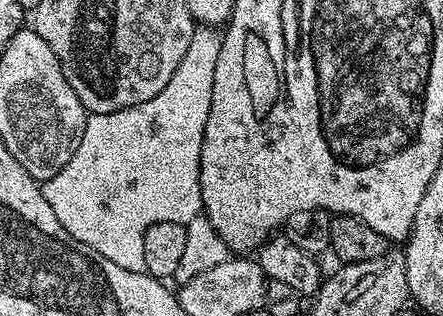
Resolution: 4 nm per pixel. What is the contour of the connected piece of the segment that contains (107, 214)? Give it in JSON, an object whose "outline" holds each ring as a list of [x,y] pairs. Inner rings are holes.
{"outline":[[[205,25],[199,26],[188,45],[188,53],[184,53],[184,61],[180,61],[176,73],[172,73],[172,81],[168,81],[168,85],[164,85],[164,89],[160,89],[160,93],[156,93],[156,97],[152,97],[152,101],[144,101],[126,111],[90,115],[87,118],[86,126],[82,128],[82,142],[79,143],[76,153],[72,153],[68,165],[64,165],[64,169],[60,169],[60,173],[56,173],[56,177],[45,180],[41,184],[42,196],[48,201],[48,205],[52,205],[52,213],[56,213],[56,221],[60,221],[60,225],[64,225],[68,234],[77,243],[88,245],[108,261],[120,265],[120,269],[145,272],[144,233],[149,227],[156,225],[156,221],[176,221],[187,224],[203,214],[202,190],[200,189],[200,149],[204,137],[204,125],[208,121],[208,109],[212,101],[212,81],[216,73],[216,61],[221,48],[222,35],[217,30]]]}

